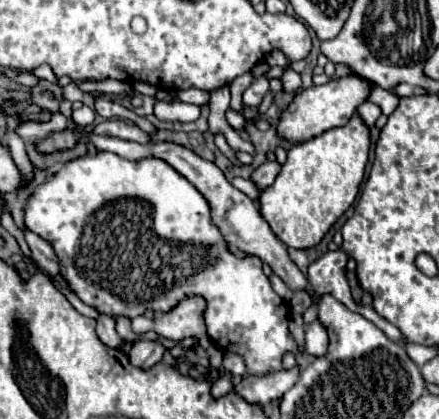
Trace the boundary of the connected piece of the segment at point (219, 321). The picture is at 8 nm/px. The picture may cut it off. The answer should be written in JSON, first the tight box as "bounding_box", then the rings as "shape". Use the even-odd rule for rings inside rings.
{"bounding_box":[23,151,297,375],"shape":[[[97,151],[97,153],[87,153],[83,157],[77,157],[69,163],[65,163],[57,173],[53,173],[47,181],[43,181],[41,185],[37,185],[33,189],[33,193],[27,197],[27,203],[25,203],[25,209],[23,209],[23,223],[29,231],[37,233],[39,237],[43,239],[49,239],[55,255],[59,257],[59,263],[61,263],[61,273],[65,277],[65,281],[69,283],[69,287],[75,291],[75,295],[95,307],[99,313],[105,313],[105,315],[111,315],[111,317],[137,317],[141,313],[145,313],[145,309],[151,309],[151,311],[169,311],[171,307],[175,307],[185,295],[193,293],[193,295],[201,295],[205,297],[207,301],[207,311],[205,311],[205,325],[207,325],[207,333],[209,337],[223,349],[223,351],[231,351],[231,353],[239,353],[241,357],[245,357],[245,363],[247,363],[247,371],[249,373],[255,373],[255,375],[265,375],[265,373],[271,373],[271,371],[279,371],[281,369],[281,357],[283,353],[291,351],[295,353],[297,351],[297,343],[295,339],[289,335],[289,307],[287,303],[273,291],[267,275],[263,273],[261,269],[261,261],[257,257],[245,257],[245,259],[237,259],[235,255],[229,253],[227,249],[227,243],[223,239],[223,235],[219,233],[219,229],[213,225],[211,217],[209,217],[209,205],[205,201],[205,197],[181,175],[177,173],[171,165],[167,165],[163,159],[157,159],[157,157],[145,157],[145,159],[139,159],[139,161],[129,161],[129,159],[123,159],[119,155],[111,155],[107,151]]]}

